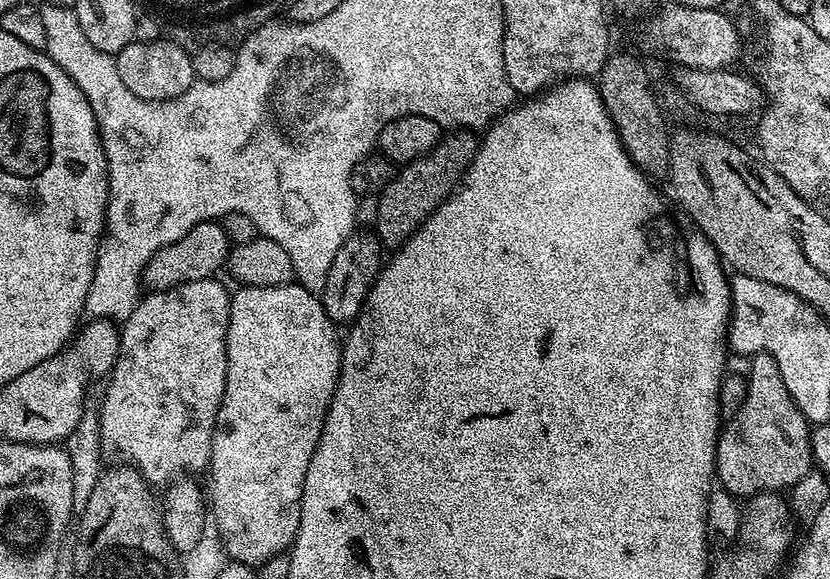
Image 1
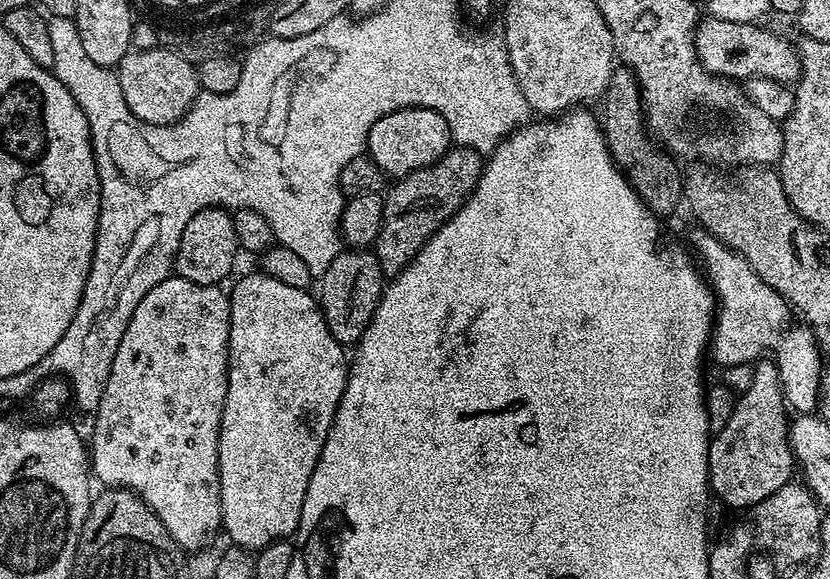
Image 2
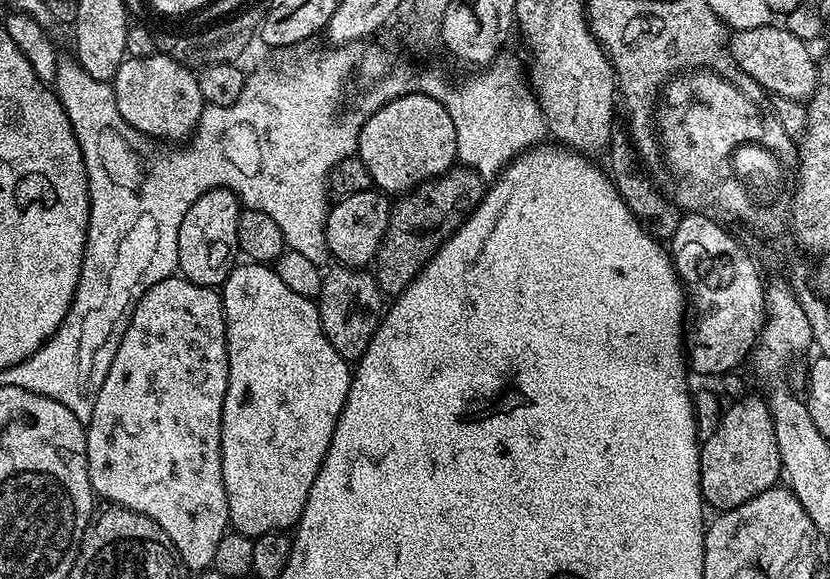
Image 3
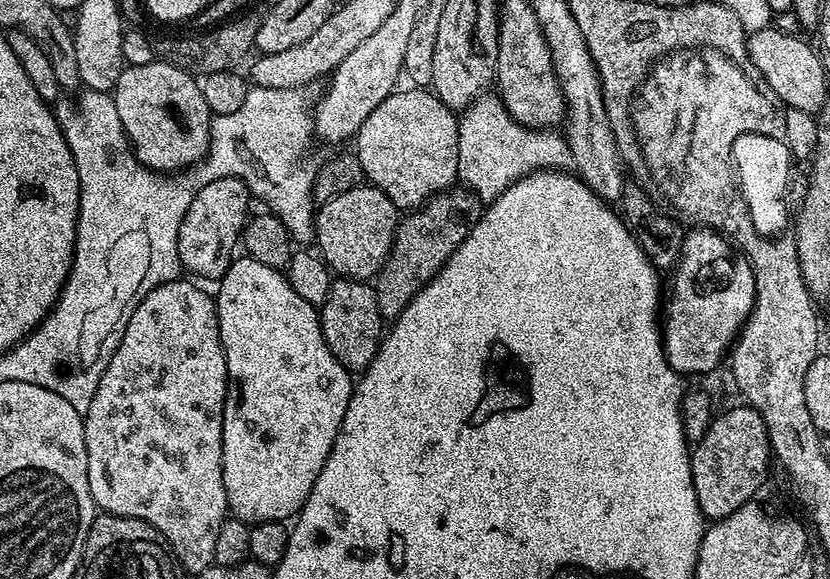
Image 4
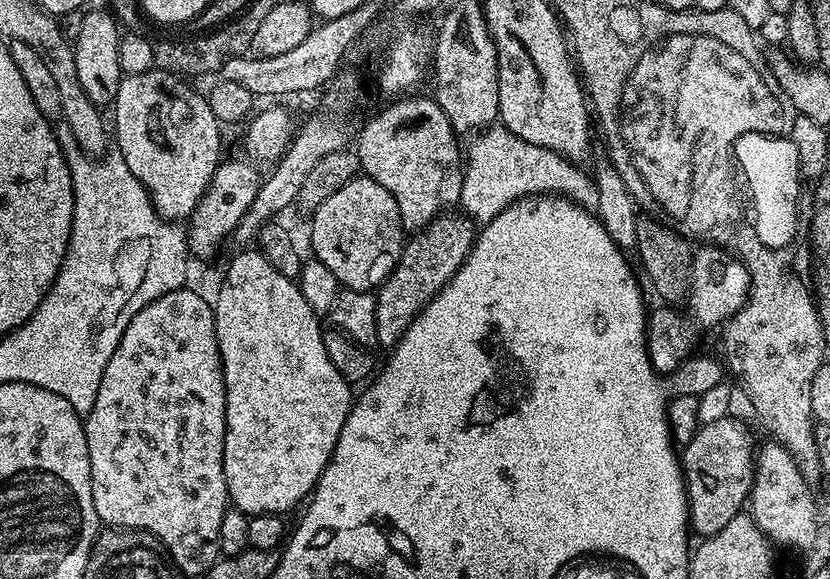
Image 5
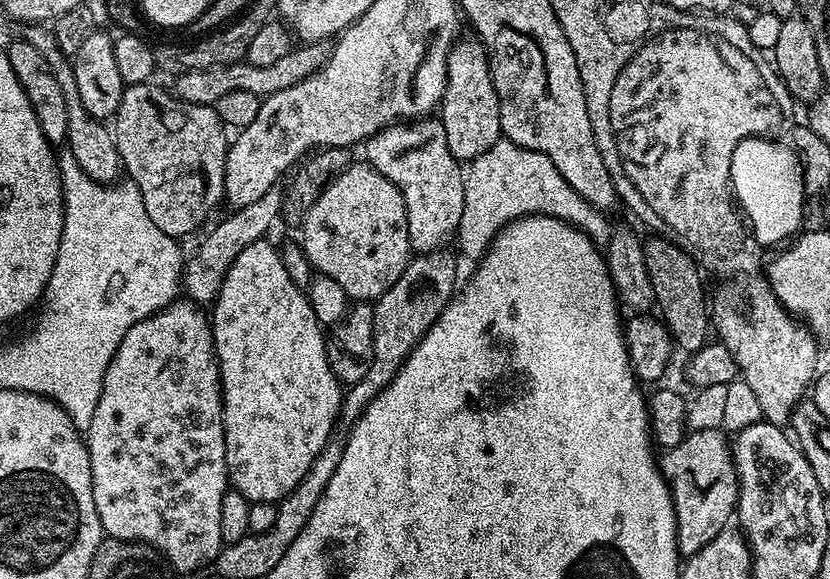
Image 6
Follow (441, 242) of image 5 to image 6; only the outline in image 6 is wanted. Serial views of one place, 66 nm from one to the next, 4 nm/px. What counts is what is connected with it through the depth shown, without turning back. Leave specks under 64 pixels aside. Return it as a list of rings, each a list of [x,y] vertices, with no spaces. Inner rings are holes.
[[[448,250],[421,252],[409,259],[398,282],[372,304],[374,362],[370,362],[370,371],[362,377],[362,382],[351,385],[343,393],[338,417],[341,425],[351,426],[370,401],[396,377],[414,346],[418,346],[426,330],[434,326],[444,307],[451,302],[457,288],[456,260]]]

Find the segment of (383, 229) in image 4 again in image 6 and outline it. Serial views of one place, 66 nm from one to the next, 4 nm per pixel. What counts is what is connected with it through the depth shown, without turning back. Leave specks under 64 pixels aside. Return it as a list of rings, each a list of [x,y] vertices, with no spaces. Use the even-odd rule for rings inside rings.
[[[367,162],[349,164],[342,174],[338,174],[324,187],[318,202],[314,202],[314,206],[310,206],[304,215],[302,231],[302,247],[313,269],[321,276],[334,278],[334,282],[338,282],[338,286],[342,286],[348,297],[356,302],[374,302],[386,294],[386,290],[398,282],[410,259],[406,202],[402,202],[402,190],[398,190],[390,178],[378,174],[378,170],[374,170]]]

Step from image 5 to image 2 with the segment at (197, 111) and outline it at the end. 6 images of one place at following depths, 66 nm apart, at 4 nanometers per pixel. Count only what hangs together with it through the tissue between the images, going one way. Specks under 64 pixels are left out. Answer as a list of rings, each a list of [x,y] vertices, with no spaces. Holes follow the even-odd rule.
[[[167,46],[150,50],[129,50],[115,69],[122,86],[122,98],[136,117],[147,124],[177,124],[201,91],[196,68]]]

